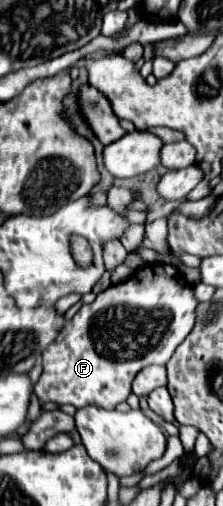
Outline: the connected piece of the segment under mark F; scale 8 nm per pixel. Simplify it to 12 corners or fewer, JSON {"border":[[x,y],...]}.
{"border":[[147,264],[83,304],[43,352],[41,402],[125,402],[199,302]]}

